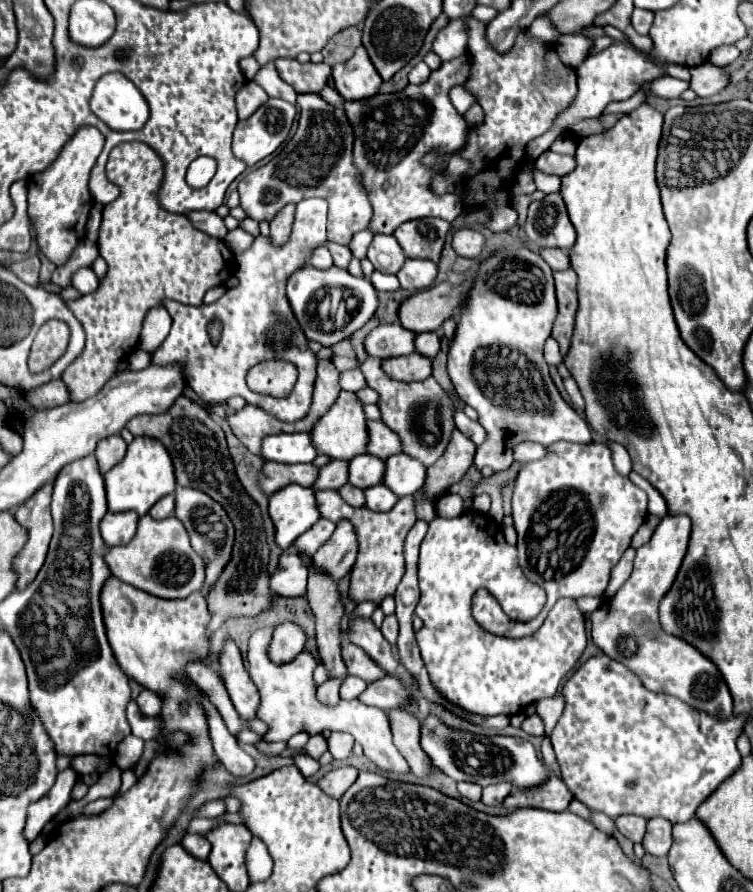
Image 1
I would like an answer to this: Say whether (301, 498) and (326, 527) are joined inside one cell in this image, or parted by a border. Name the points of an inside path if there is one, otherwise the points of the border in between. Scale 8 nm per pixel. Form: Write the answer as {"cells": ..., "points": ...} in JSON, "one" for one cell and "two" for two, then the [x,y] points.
{"cells":"two","points":[[292,548],[294,542],[302,534],[304,534],[306,530],[309,530],[310,528],[312,528],[312,526],[315,526],[322,518]]}

